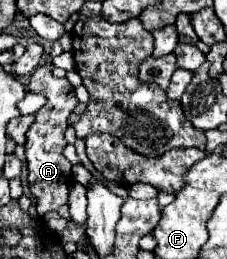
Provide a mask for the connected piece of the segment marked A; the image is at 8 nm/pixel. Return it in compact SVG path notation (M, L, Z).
M38 67L32 77L28 91L46 95L48 103L38 109L36 121L26 133L26 161L28 161L28 183L30 191L36 197L36 211L38 215L46 215L48 211L58 211L58 207L68 203L68 187L72 181L72 163L62 155L66 147L64 131L68 127L68 117L72 109L76 107L78 99L74 95L74 89L66 79L58 79L52 75L48 67Z

